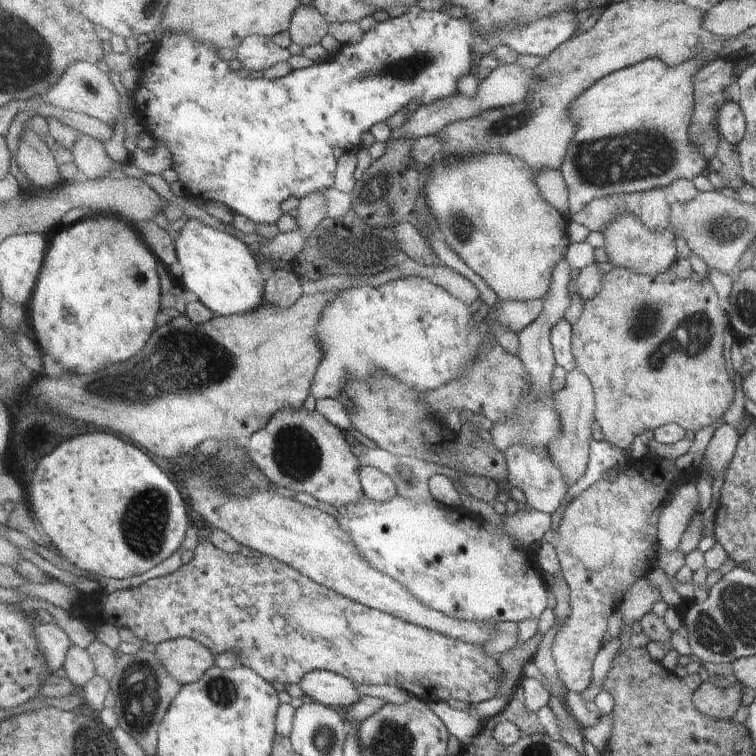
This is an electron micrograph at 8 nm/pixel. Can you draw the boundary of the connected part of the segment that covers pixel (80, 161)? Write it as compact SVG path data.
M81 134L71 152L77 168L86 178L105 179L116 175L116 163L107 154L104 143L99 139Z

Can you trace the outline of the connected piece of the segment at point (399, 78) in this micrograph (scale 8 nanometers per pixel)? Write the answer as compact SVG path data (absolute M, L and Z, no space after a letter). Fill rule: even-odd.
M415 5L410 7L405 14L395 17L381 23L377 23L373 30L364 34L364 37L355 45L342 45L340 50L331 55L325 62L317 63L306 69L295 69L287 76L273 80L265 76L260 78L248 78L239 76L236 71L229 69L229 61L221 60L217 54L217 48L211 45L197 42L189 35L181 33L180 35L163 35L160 39L157 50L154 55L149 55L151 66L145 66L142 74L142 86L139 87L131 96L135 100L135 107L141 110L143 122L148 126L155 140L165 141L169 150L171 150L174 160L174 170L178 175L178 180L183 184L185 193L189 196L195 194L196 197L204 202L213 202L225 204L231 208L235 214L246 216L253 222L261 224L277 224L281 218L281 202L291 198L303 200L315 193L323 193L325 189L335 186L335 171L338 169L338 159L335 158L335 148L342 148L343 151L354 151L361 149L363 132L371 132L373 125L384 123L403 110L413 98L419 98L420 105L431 104L436 100L449 98L458 92L458 84L461 77L473 72L475 66L483 55L494 54L495 48L501 45L507 45L516 50L518 54L532 54L533 56L548 56L558 49L564 42L567 42L577 28L575 15L577 11L563 11L561 14L553 15L544 19L538 19L534 23L516 23L509 27L502 27L499 31L481 31L479 24L473 19L466 16L453 18L447 12L425 11L423 8Z

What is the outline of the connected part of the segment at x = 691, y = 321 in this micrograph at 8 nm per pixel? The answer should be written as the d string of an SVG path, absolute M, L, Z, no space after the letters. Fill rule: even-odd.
M615 267L611 272L604 274L601 292L594 299L584 302L580 319L573 325L572 345L577 369L583 372L594 386L596 420L604 430L605 440L627 451L645 430L656 431L661 425L675 423L685 432L687 430L695 432L714 424L717 418L723 416L735 394L733 382L727 378L725 372L725 327L728 324L726 311L723 300L717 297L717 290L713 289L708 280L699 278L695 273L680 279L669 271L647 275L627 267Z

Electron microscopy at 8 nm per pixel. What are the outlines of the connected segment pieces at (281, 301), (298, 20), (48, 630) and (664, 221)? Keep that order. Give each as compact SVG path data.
M276 269L266 280L264 300L278 307L289 308L304 295L301 281L293 271Z
M313 4L301 5L292 16L289 30L292 42L302 48L311 44L319 44L329 34L328 26L327 20Z
M55 620L52 622L54 624L44 624L40 621L36 635L44 654L48 656L48 666L52 668L52 672L55 672L59 668L64 668L67 653L73 643L63 632L63 628L60 628Z
M665 188L643 191L639 200L643 224L651 230L661 232L669 227L669 198Z

